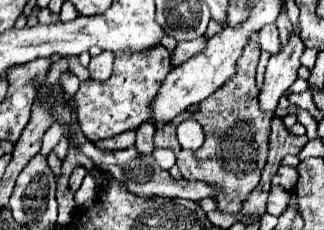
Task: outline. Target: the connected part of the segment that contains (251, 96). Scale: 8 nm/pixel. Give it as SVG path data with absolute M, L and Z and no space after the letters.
M256 39L246 45L242 51L242 57L236 63L236 75L222 85L214 95L210 95L206 101L200 103L198 113L194 113L192 119L196 119L206 133L206 141L198 151L182 149L176 139L176 127L182 123L182 119L174 119L162 129L156 129L154 133L154 147L172 149L176 153L176 165L184 179L188 181L206 181L216 183L222 187L222 193L214 197L218 201L220 211L234 213L240 209L240 205L246 201L248 193L260 183L262 167L268 157L268 135L270 135L270 119L274 113L264 113L258 107L258 87L256 87L256 65L260 57L260 45Z

